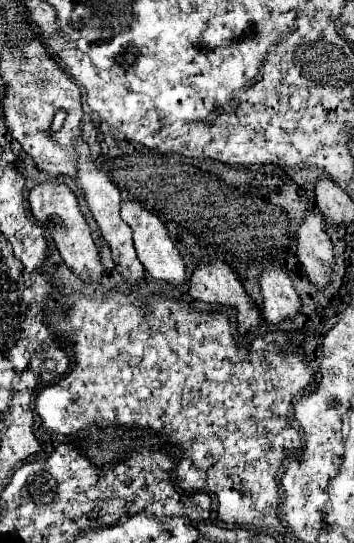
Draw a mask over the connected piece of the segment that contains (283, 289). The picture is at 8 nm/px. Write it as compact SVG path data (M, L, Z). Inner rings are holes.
M269 263L259 275L263 295L263 317L271 323L279 323L285 317L293 317L299 311L299 295L295 293L287 271L279 263Z

